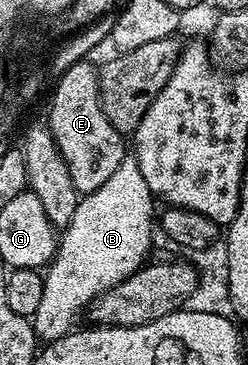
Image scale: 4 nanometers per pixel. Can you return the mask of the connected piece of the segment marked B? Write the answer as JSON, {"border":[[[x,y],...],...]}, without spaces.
{"border":[[[132,155],[124,156],[122,163],[118,163],[118,171],[114,171],[114,175],[110,175],[110,179],[106,179],[106,183],[98,187],[98,191],[81,196],[74,211],[74,219],[70,219],[68,226],[59,234],[56,256],[43,274],[42,300],[38,311],[30,319],[32,330],[41,342],[56,341],[73,332],[77,324],[75,321],[82,317],[95,297],[101,297],[103,293],[144,268],[149,260],[148,252],[152,249],[152,237],[148,234],[148,201],[150,202],[150,194],[146,179],[142,179],[142,171],[138,171],[138,163]]]}

